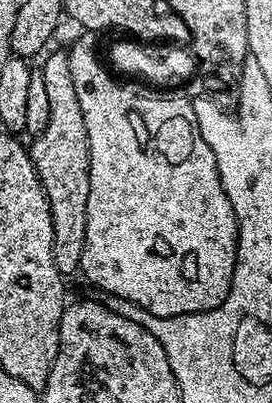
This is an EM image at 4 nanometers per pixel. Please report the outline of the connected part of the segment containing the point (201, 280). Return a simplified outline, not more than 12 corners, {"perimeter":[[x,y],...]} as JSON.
{"perimeter":[[67,48],[94,288],[227,298],[237,215],[189,96]]}

